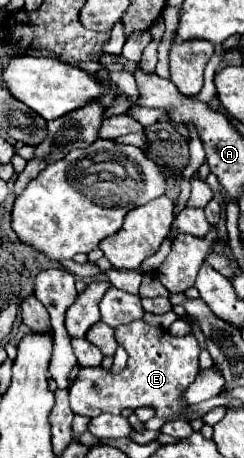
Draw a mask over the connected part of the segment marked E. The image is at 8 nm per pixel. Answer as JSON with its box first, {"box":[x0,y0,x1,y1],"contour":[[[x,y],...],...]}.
{"box":[69,320,199,418],"contour":[[[135,320],[131,324],[125,324],[125,326],[119,326],[115,328],[115,340],[117,344],[121,344],[127,354],[129,354],[129,362],[127,362],[127,368],[121,372],[121,374],[113,374],[111,370],[101,370],[99,366],[97,368],[81,368],[79,370],[79,376],[75,380],[75,384],[69,388],[69,400],[71,400],[71,410],[75,414],[81,414],[81,416],[89,416],[89,418],[95,418],[103,412],[109,412],[109,414],[121,414],[123,408],[139,408],[139,406],[147,406],[151,404],[155,410],[157,410],[157,416],[159,418],[167,418],[171,414],[181,414],[181,410],[185,408],[181,404],[183,400],[183,392],[187,390],[187,386],[195,380],[195,376],[199,374],[199,344],[195,340],[193,334],[187,334],[187,336],[173,336],[169,334],[167,330],[163,328],[157,328],[157,326],[149,326],[147,322],[143,320]]]}

